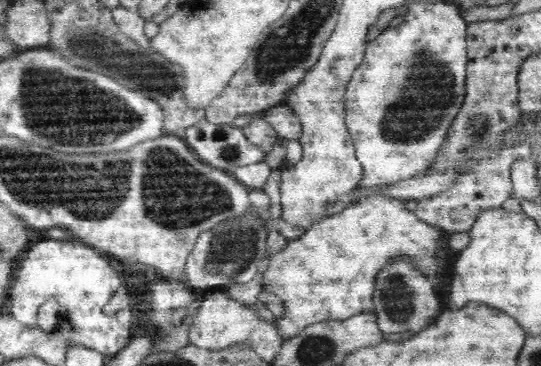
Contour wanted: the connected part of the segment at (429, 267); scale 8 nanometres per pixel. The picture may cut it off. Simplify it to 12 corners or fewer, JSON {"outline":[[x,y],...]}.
{"outline":[[374,191],[266,258],[288,340],[374,311],[408,257],[444,276],[438,228]]}

